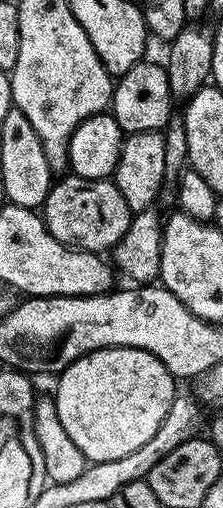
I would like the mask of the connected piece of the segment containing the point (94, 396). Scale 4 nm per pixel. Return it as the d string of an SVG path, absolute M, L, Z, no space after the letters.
M116 346L110 350L85 354L62 370L56 382L55 401L59 420L63 420L67 436L75 440L79 452L83 452L90 463L119 460L119 456L127 456L130 452L135 452L135 448L147 444L147 440L155 436L159 424L163 424L163 416L167 416L175 393L175 379L168 368L145 350L130 346Z

